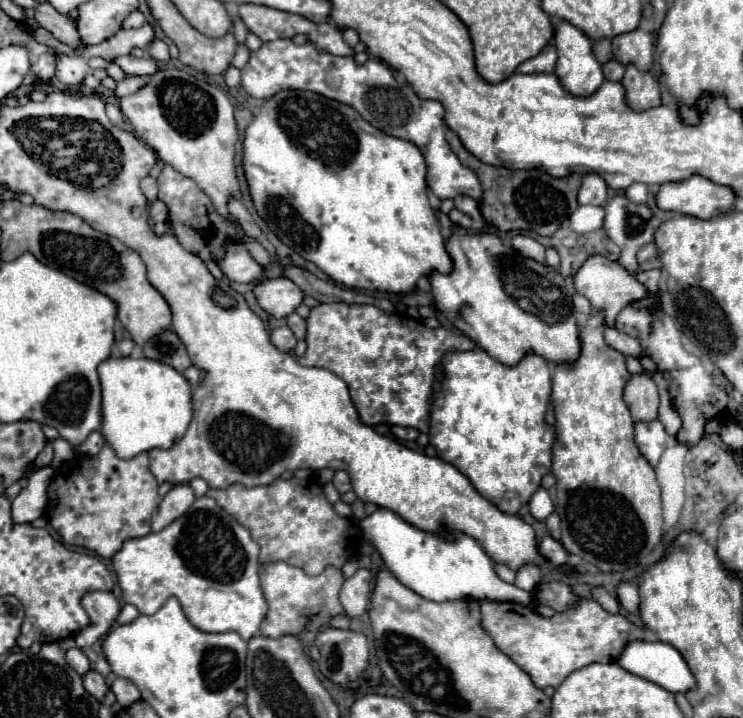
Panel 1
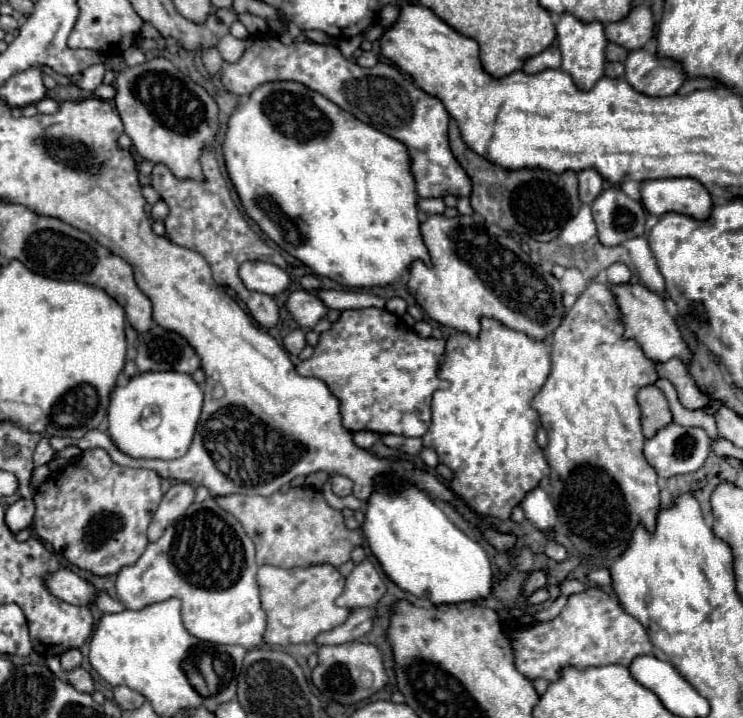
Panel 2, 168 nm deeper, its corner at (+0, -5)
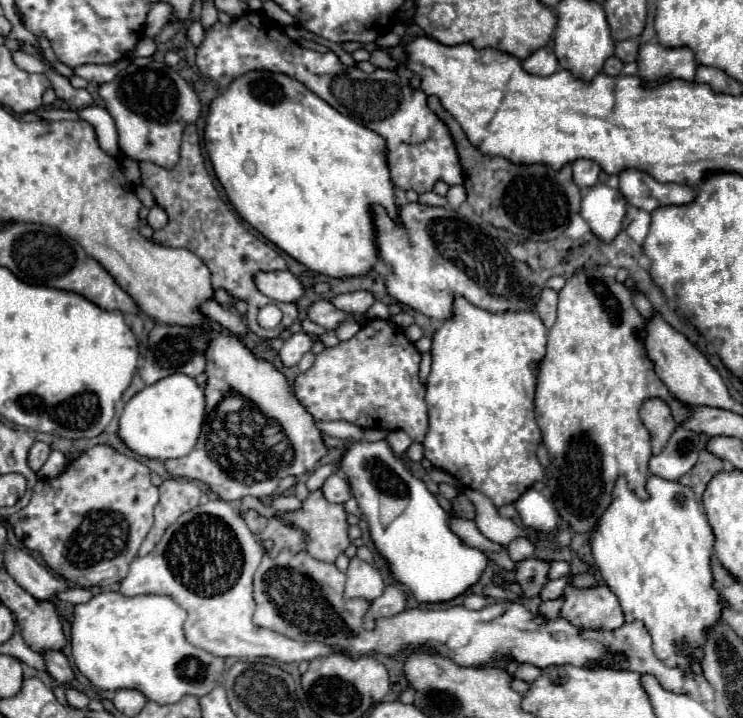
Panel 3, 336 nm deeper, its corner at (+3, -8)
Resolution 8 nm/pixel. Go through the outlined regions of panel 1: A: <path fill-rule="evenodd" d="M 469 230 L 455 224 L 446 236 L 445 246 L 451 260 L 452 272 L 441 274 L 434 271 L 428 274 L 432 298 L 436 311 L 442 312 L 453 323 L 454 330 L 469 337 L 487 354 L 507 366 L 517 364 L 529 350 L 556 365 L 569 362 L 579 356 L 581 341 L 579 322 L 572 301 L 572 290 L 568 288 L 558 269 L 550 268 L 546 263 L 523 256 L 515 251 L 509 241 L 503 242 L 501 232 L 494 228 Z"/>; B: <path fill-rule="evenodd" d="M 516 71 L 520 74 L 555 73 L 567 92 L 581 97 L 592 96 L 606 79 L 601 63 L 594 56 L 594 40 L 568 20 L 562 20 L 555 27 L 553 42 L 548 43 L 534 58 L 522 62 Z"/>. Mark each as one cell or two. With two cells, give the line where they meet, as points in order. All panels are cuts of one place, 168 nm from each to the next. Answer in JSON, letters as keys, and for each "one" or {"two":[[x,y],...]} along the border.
{"A":"one","B":{"two":[[553,41],[557,53],[554,72]]}}

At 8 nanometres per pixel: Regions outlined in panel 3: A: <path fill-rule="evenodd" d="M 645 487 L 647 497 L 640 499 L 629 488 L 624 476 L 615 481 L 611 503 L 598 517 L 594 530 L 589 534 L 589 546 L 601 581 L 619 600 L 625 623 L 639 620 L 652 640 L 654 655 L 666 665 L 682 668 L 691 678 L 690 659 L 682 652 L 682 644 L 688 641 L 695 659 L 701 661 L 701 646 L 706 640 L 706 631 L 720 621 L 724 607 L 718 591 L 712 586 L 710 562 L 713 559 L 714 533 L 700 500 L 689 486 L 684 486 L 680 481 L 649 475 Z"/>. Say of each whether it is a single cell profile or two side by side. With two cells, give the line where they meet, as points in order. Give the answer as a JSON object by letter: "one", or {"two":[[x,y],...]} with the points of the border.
{"A":"one"}

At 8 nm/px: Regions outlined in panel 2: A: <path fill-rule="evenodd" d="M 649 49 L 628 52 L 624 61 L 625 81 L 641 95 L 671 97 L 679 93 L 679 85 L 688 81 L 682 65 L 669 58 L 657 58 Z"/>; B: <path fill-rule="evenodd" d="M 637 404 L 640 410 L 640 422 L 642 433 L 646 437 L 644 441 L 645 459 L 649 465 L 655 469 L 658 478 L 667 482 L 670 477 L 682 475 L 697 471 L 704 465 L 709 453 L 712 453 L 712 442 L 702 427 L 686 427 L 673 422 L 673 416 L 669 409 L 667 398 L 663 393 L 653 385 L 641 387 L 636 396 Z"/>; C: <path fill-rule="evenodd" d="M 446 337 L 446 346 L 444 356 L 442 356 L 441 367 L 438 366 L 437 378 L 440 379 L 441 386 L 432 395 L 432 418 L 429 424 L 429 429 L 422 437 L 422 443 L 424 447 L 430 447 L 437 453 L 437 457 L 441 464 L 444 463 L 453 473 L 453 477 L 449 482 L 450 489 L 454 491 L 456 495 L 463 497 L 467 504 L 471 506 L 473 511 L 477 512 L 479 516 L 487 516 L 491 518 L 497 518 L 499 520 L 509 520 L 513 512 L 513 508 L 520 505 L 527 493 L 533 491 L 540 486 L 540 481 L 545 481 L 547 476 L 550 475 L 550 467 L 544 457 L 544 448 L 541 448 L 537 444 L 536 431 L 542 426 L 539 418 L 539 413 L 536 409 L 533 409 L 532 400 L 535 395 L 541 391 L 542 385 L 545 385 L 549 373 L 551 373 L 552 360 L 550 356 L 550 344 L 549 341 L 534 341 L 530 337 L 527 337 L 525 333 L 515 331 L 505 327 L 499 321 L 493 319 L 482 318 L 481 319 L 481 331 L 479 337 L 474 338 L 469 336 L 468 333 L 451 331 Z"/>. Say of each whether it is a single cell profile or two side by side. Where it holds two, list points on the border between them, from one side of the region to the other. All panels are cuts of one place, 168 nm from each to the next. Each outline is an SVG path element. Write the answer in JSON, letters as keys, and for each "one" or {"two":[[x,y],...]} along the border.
{"A":"one","B":{"two":[[672,422],[665,424],[653,436],[646,438]]},"C":"one"}

